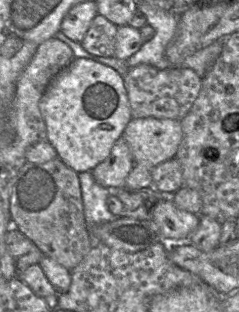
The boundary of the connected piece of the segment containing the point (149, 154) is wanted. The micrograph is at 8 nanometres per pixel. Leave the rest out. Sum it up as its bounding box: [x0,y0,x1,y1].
[122,117,183,168]

